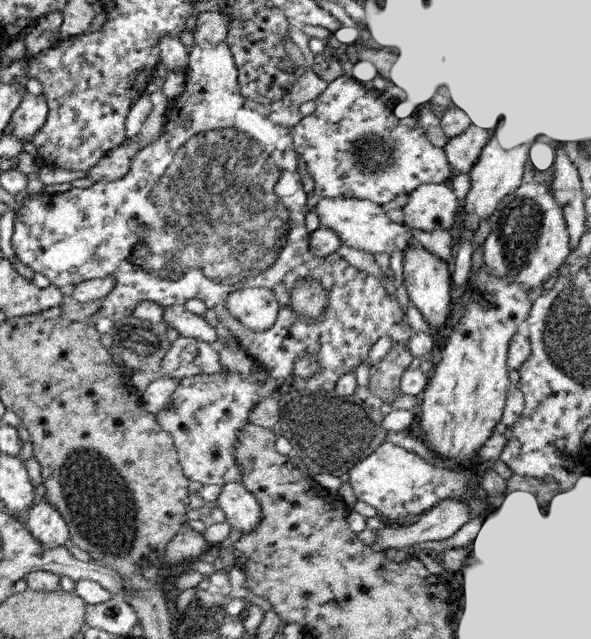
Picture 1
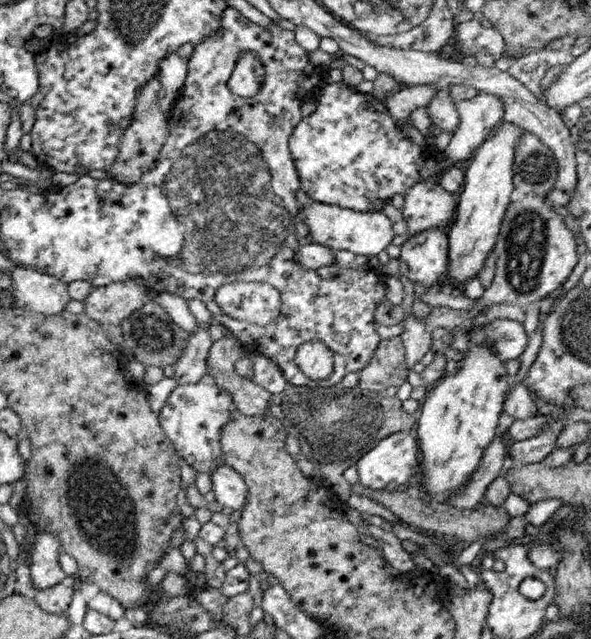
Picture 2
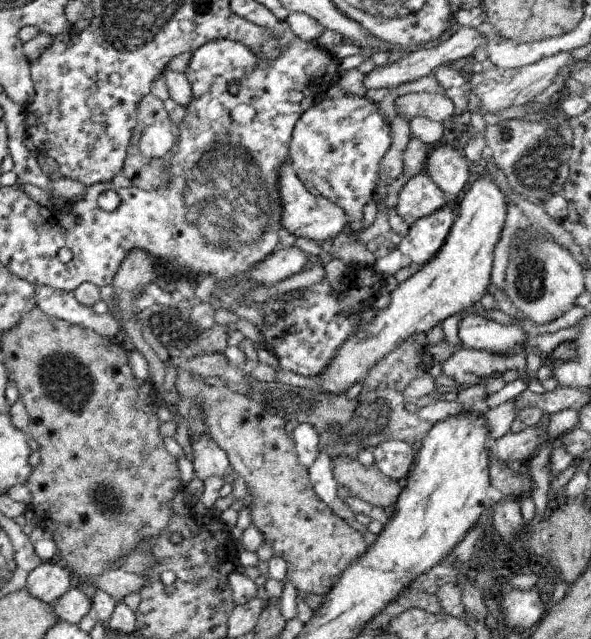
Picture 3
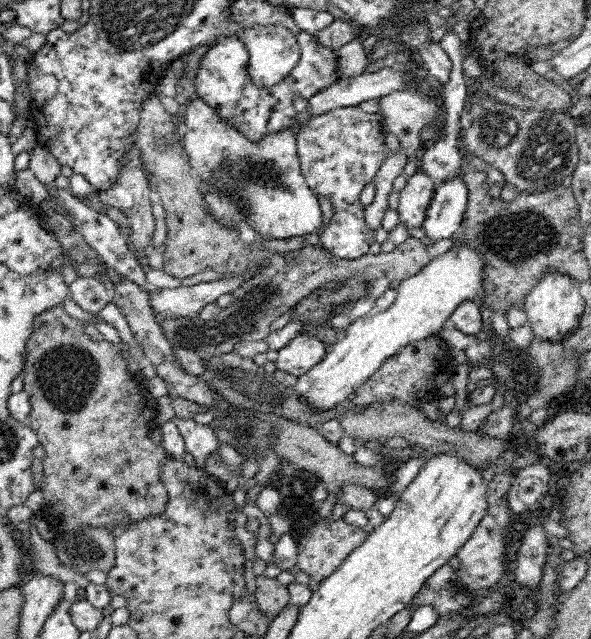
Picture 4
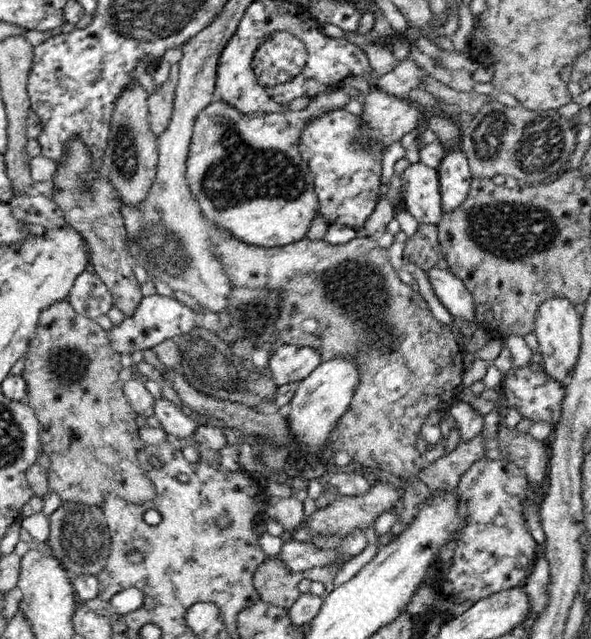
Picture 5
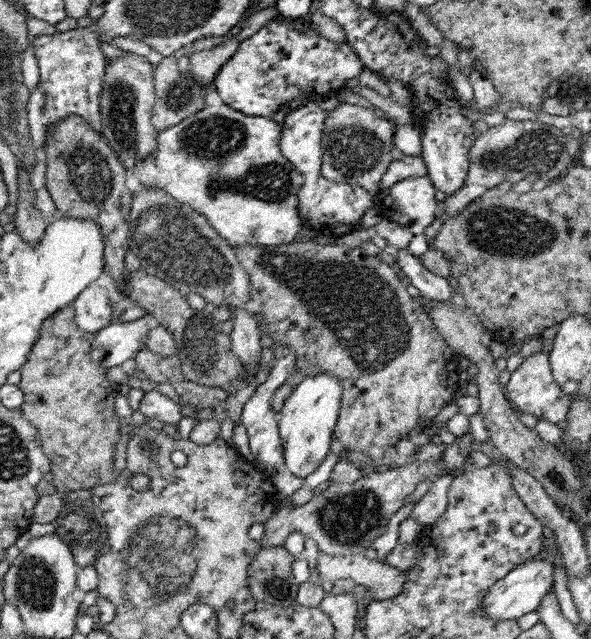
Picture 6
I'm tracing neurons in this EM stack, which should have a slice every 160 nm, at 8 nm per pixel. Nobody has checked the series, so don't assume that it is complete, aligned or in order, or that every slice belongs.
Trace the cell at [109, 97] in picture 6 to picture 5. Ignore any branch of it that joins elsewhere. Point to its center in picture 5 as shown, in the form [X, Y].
[130, 160]

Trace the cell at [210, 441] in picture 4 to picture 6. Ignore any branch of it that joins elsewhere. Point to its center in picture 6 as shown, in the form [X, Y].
[158, 404]

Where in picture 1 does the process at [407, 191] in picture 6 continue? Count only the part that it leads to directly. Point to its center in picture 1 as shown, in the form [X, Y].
[432, 207]

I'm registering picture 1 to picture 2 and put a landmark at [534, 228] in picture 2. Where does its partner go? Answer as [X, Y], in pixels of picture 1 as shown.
[528, 231]

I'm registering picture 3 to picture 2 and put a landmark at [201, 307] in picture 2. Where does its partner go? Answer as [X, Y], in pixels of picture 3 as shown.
[199, 303]

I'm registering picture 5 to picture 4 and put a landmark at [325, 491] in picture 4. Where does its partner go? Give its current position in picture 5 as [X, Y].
[328, 494]

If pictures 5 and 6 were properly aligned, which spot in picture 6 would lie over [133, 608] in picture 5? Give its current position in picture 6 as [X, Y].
[134, 610]

